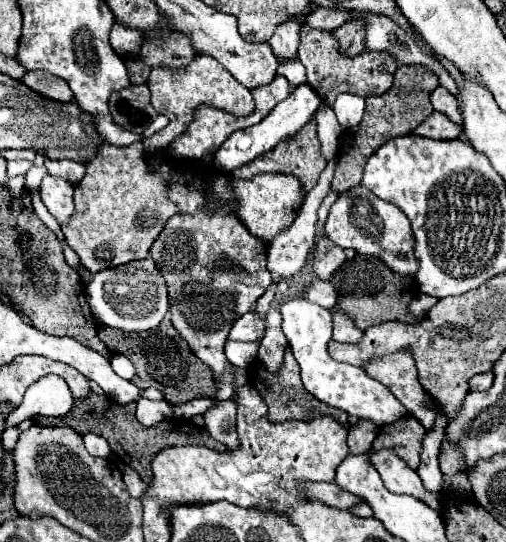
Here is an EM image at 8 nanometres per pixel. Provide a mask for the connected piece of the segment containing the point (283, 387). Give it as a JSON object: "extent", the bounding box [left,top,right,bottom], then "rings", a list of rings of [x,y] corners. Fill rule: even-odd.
{"extent":[250,346,348,424],"rings":[[[290,346],[286,348],[284,352],[284,362],[280,366],[280,370],[276,370],[276,374],[268,374],[264,368],[256,368],[254,370],[254,376],[250,378],[250,382],[254,384],[254,388],[258,390],[258,394],[262,396],[262,400],[266,402],[268,406],[268,420],[270,422],[284,422],[284,420],[312,420],[316,416],[322,416],[322,414],[330,414],[334,416],[336,420],[340,420],[342,424],[348,422],[348,414],[344,410],[338,410],[338,408],[332,408],[324,402],[320,402],[318,398],[314,398],[308,390],[304,390],[304,384],[302,384],[302,378],[300,378],[300,368],[298,368],[298,362],[294,360],[294,354],[290,350]]]}

